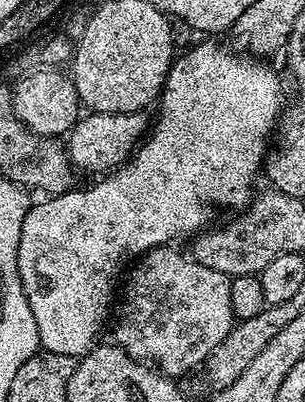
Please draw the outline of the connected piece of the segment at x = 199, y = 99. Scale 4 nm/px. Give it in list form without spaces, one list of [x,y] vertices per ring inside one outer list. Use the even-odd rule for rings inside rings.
[[[221,40],[201,41],[189,46],[184,52],[178,53],[174,57],[173,67],[169,69],[169,75],[165,77],[165,88],[161,91],[159,99],[161,111],[158,112],[157,118],[155,114],[155,121],[152,123],[147,137],[137,147],[128,162],[116,167],[112,172],[106,173],[100,180],[94,181],[97,182],[94,186],[89,186],[86,190],[74,188],[65,194],[46,197],[41,200],[45,202],[39,203],[38,206],[37,203],[30,205],[27,216],[23,220],[23,230],[19,236],[17,267],[19,268],[19,280],[23,284],[23,292],[27,296],[27,304],[31,304],[31,316],[35,316],[35,325],[39,328],[41,350],[50,350],[56,354],[71,356],[76,360],[98,345],[100,338],[97,337],[101,334],[101,325],[104,324],[105,317],[107,317],[106,322],[110,317],[111,307],[115,302],[115,291],[118,289],[119,279],[122,277],[127,263],[155,246],[167,246],[174,241],[173,226],[181,226],[181,222],[177,222],[177,214],[181,214],[181,218],[185,218],[185,210],[189,210],[189,206],[193,206],[193,194],[217,194],[217,198],[221,198],[221,202],[237,202],[240,205],[241,198],[251,198],[253,181],[256,180],[257,174],[259,178],[263,170],[267,143],[283,113],[281,82],[277,79],[276,72],[264,61],[246,56],[228,45],[225,47],[223,43],[217,42]]]

